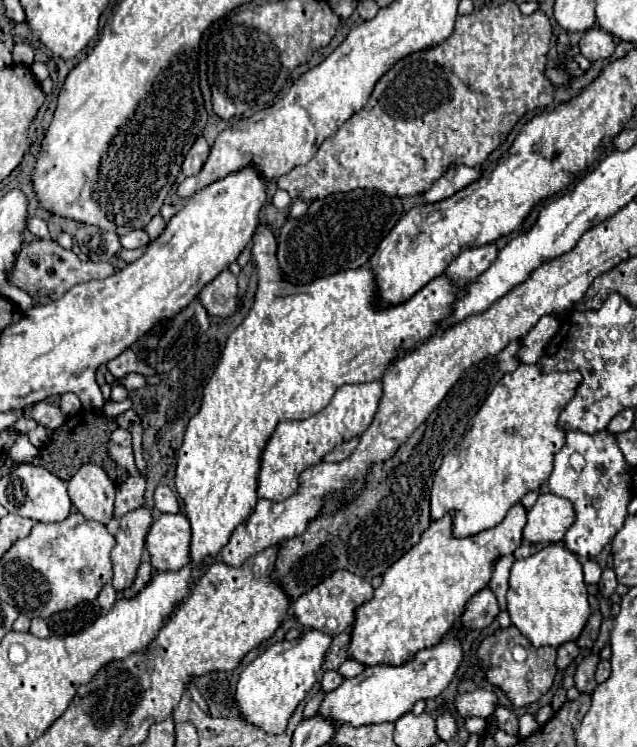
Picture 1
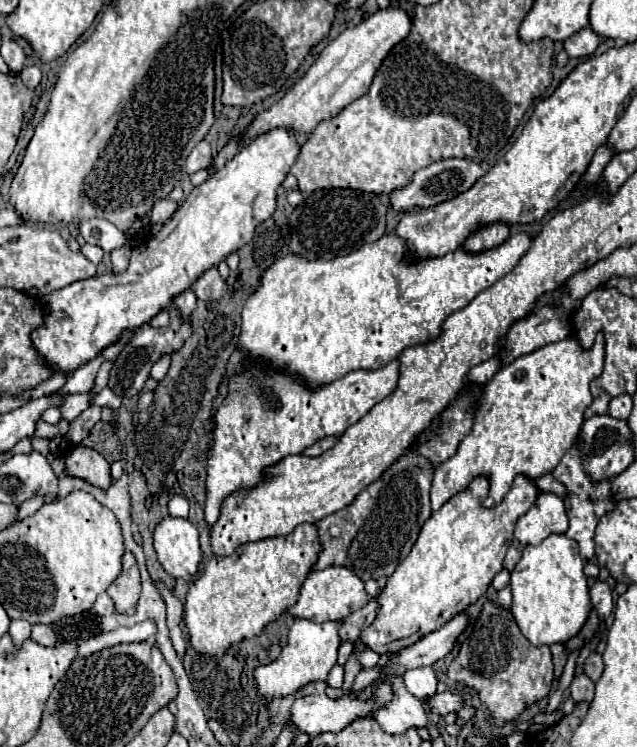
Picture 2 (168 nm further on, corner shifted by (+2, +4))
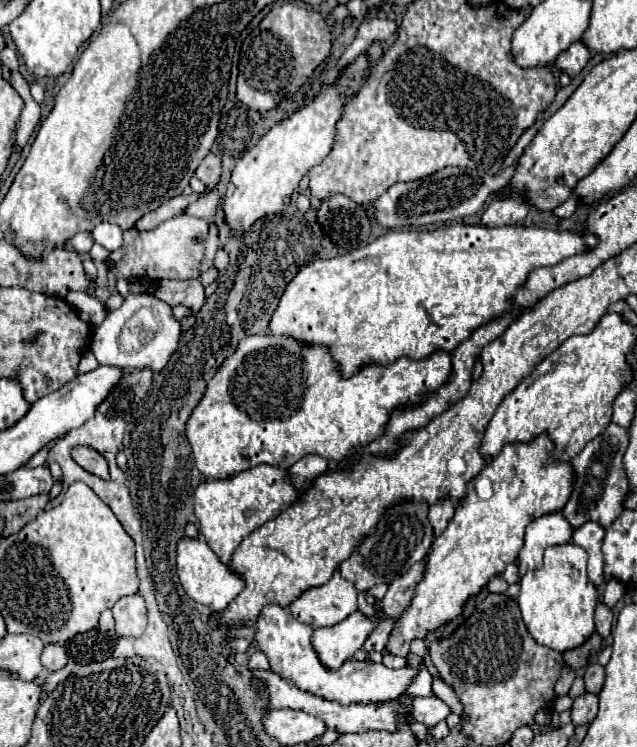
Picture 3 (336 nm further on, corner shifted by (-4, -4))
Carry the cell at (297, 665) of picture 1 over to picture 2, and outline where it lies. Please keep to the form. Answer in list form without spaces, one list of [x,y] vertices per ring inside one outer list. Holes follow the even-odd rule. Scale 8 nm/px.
[[[304,618],[294,620],[294,624],[290,626],[290,632],[288,632],[288,638],[286,638],[286,646],[282,648],[278,658],[272,660],[270,664],[260,664],[254,670],[254,684],[256,684],[258,696],[264,696],[268,700],[284,698],[284,696],[290,696],[296,690],[304,688],[310,682],[326,680],[328,672],[336,664],[338,648],[340,648],[338,622],[316,624],[316,622],[304,620]]]

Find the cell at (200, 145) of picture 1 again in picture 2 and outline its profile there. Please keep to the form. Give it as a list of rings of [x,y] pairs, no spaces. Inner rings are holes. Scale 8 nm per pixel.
[[[206,140],[198,142],[196,148],[190,152],[190,156],[186,158],[186,164],[184,164],[184,170],[186,174],[194,174],[202,168],[208,168],[212,164],[212,152],[210,152],[210,144]]]

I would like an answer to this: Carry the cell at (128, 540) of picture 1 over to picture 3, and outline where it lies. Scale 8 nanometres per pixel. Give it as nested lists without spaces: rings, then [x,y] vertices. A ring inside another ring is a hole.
[[[140,594],[120,598],[112,606],[112,612],[118,636],[142,636],[146,628],[146,604]]]

